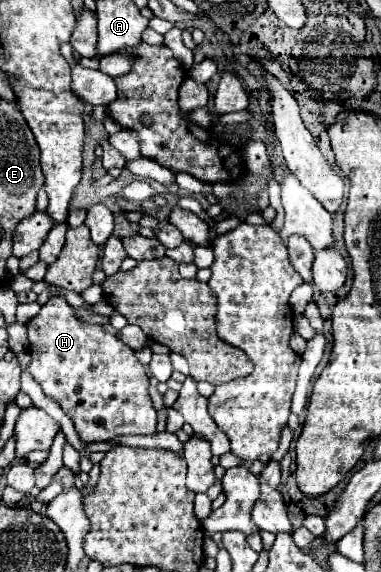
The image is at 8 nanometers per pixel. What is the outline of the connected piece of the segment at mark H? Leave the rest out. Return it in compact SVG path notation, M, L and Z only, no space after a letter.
M51 296L25 328L33 358L27 370L43 392L73 420L81 440L91 444L113 436L155 432L157 412L153 410L147 390L147 368L129 346L119 342L113 334L107 334L101 326L79 322L61 296Z

